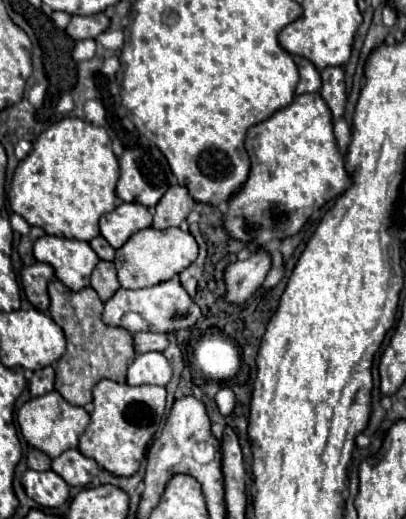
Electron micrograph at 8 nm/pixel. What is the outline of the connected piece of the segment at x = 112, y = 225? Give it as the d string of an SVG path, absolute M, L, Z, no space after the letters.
M120 204L112 212L100 218L100 234L108 240L112 248L120 248L134 232L148 228L152 224L152 214L142 204Z

